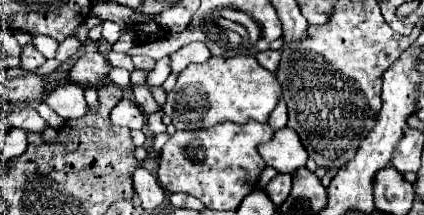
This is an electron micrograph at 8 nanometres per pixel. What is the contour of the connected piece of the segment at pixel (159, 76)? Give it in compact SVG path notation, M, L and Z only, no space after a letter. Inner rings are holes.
M168 56L162 62L156 62L154 70L150 72L152 76L148 76L146 82L148 84L164 84L164 80L170 76L170 72L172 72L172 68L170 68L170 56Z

